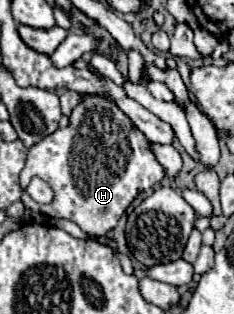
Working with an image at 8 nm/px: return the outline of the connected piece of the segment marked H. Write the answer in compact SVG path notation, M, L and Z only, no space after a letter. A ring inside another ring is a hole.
M86 96L86 104L78 104L72 112L68 128L58 128L28 150L26 166L20 172L22 204L34 212L76 222L88 234L106 236L130 202L162 178L164 168L154 160L150 142L126 120L126 114L118 112L110 100ZM32 176L42 178L54 190L54 200L50 204L34 204L26 192Z

